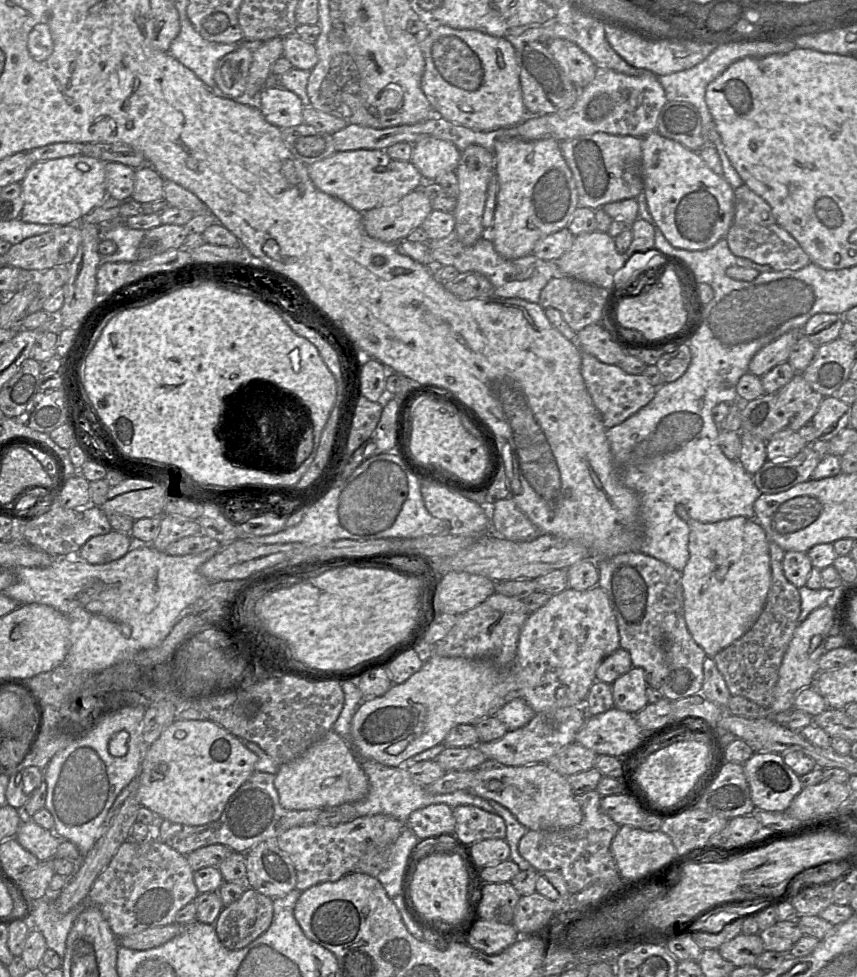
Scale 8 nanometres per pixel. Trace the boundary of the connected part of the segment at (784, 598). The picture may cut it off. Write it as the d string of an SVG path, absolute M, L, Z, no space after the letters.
M769 541L769 555L771 585L762 613L749 631L713 657L731 695L745 697L764 708L770 708L774 700L779 668L801 612L799 589L788 581L783 572L785 551L777 543Z

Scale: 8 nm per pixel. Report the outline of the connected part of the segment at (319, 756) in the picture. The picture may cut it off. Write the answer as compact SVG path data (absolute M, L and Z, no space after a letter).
M333 730L327 732L297 759L279 766L274 780L279 801L287 810L332 808L363 799L369 792L369 780L354 750Z

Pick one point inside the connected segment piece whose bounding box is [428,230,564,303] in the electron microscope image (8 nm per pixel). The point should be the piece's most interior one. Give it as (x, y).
(525, 277)

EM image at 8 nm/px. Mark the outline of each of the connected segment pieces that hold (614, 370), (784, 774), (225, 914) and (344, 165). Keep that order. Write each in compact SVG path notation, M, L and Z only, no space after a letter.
M582 353L581 374L594 405L601 413L606 428L622 423L647 405L654 398L658 388L653 386L642 374L629 374L618 364L602 363L589 353Z
M755 752L743 768L756 810L784 812L802 790L800 776L786 765L781 754Z
M247 888L241 898L229 906L223 907L214 927L222 945L229 950L246 947L271 925L273 919L273 900L252 888Z
M378 149L336 151L308 165L307 170L320 191L342 200L361 213L397 201L424 183L421 173L411 161L392 159L384 150Z

